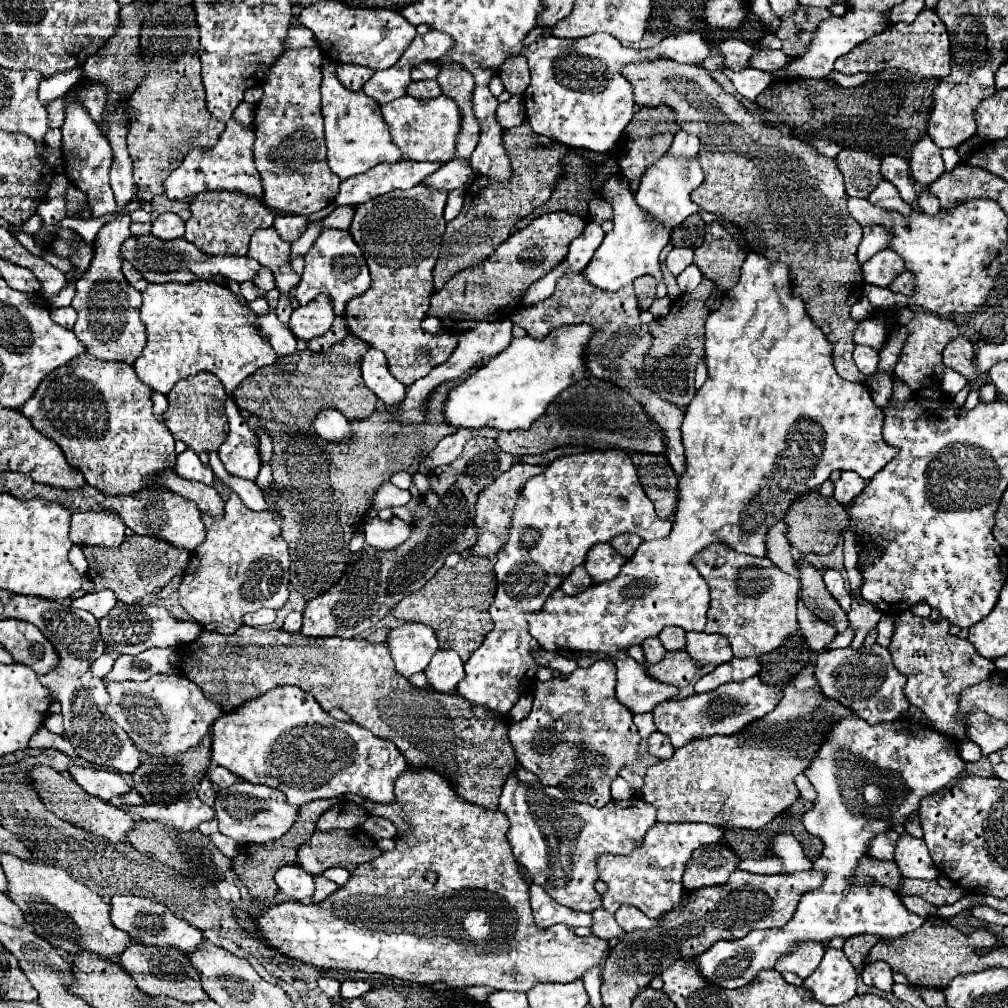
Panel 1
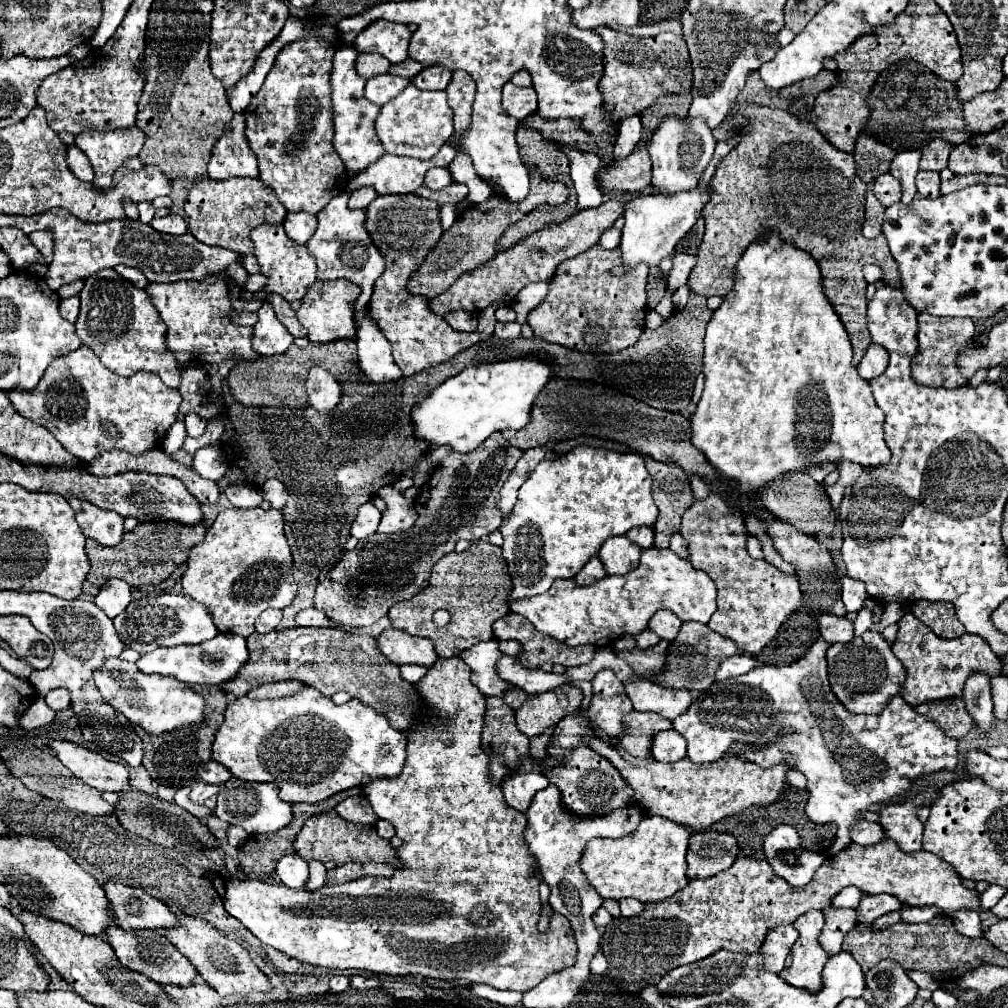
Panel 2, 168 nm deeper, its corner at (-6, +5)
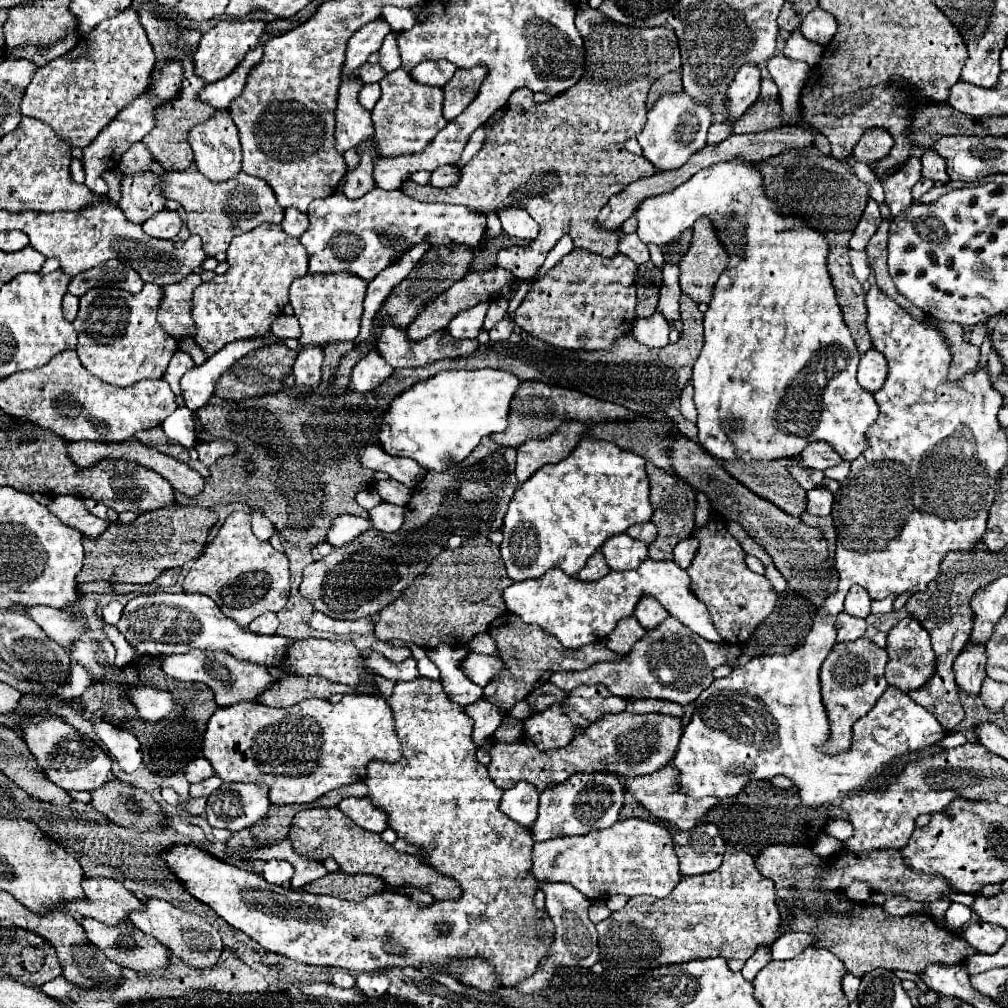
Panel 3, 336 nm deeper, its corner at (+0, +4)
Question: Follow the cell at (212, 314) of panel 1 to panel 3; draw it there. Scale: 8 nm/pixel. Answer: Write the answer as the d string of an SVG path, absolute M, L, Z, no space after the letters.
M188 274L184 280L164 288L164 300L158 310L158 322L176 340L180 340L180 336L186 332L194 332L190 300L194 288L200 286L200 282L202 280L198 274Z

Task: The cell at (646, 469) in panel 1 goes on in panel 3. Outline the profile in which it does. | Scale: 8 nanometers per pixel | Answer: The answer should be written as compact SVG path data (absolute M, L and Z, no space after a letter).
M646 464L646 472L650 478L650 502L654 508L654 516L652 522L658 528L658 538L650 544L648 548L648 556L656 562L666 562L672 560L674 554L674 546L684 540L690 538L694 534L694 510L696 510L696 494L692 490L692 486L688 486L684 480L680 480L676 474L668 474L662 468L654 466L654 464Z

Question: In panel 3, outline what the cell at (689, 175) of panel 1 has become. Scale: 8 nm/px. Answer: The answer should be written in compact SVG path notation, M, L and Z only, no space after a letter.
M684 90L668 92L662 98L658 98L656 104L648 110L648 120L636 138L644 150L644 158L650 160L662 172L680 168L694 152L704 148L710 124L712 124L712 110L708 108L708 104L698 104Z

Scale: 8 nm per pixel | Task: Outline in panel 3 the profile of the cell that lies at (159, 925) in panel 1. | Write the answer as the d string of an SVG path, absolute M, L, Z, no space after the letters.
M84 878L82 880L84 898L64 904L72 914L90 916L102 924L118 924L128 918L132 910L144 910L142 902L134 898L120 882L110 878Z

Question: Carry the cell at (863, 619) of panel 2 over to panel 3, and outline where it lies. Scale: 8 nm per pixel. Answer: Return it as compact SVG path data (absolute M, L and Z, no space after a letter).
M890 596L890 598L886 598L886 600L872 602L872 614L878 616L878 614L886 614L886 612L890 612L892 606L894 606L894 600L896 600L896 596Z

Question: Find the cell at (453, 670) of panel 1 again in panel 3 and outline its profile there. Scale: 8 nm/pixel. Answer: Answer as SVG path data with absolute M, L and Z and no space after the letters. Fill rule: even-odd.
M416 678L412 682L396 682L388 704L394 712L402 758L392 764L382 760L372 760L368 764L368 798L374 806L390 816L388 824L392 830L396 830L398 838L404 838L426 852L422 862L460 882L462 898L418 906L406 894L384 890L376 896L368 896L362 902L348 902L334 896L318 896L294 888L286 890L278 884L266 882L256 872L248 872L222 862L192 844L172 844L160 852L160 858L168 864L174 878L196 900L210 906L230 926L248 934L268 952L304 964L338 966L350 972L374 972L390 966L434 968L444 972L452 958L482 956L494 964L502 978L502 986L512 988L516 982L534 974L554 936L554 924L550 916L544 910L536 910L532 902L536 894L536 880L530 874L534 846L530 830L500 812L500 798L504 790L492 782L486 766L476 760L476 744L472 742L474 722L470 716L466 716L464 706L448 700L448 696L442 692L440 680ZM440 922L452 924L448 934L438 932Z

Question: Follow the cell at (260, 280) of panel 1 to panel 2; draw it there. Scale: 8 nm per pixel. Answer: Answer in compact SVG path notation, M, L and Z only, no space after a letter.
M248 275L248 281L244 283L244 289L246 291L250 291L250 293L258 293L258 291L262 291L264 289L264 283L266 283L266 275Z

